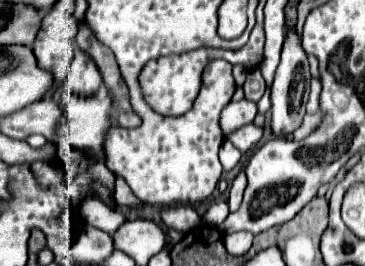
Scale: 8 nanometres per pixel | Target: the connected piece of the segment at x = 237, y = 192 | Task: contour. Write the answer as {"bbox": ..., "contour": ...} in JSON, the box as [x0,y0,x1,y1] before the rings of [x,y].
{"bbox":[228,170,247,212],"contour":[[[241,170],[232,182],[232,188],[230,188],[230,200],[228,200],[228,204],[230,204],[230,212],[234,212],[234,210],[241,205],[246,186],[247,177],[244,170]]]}

